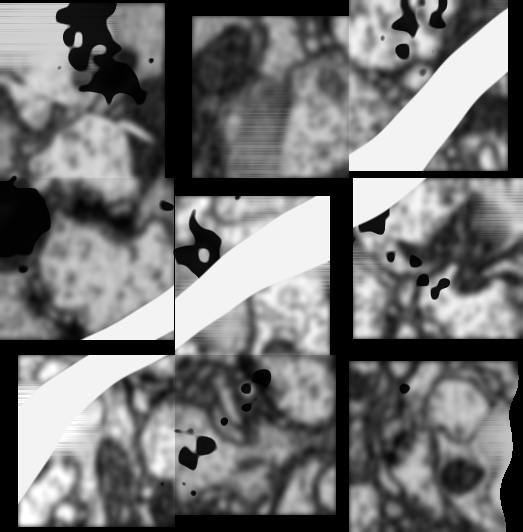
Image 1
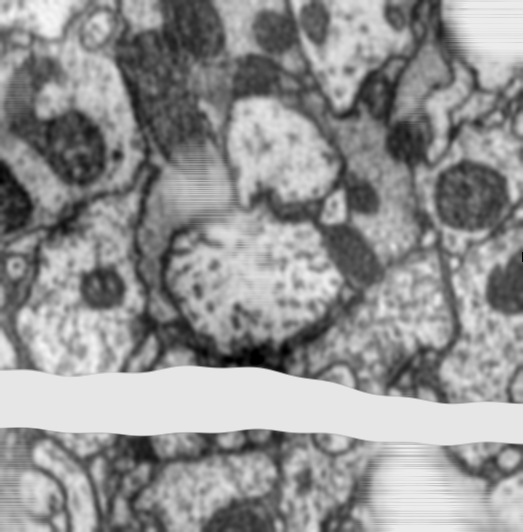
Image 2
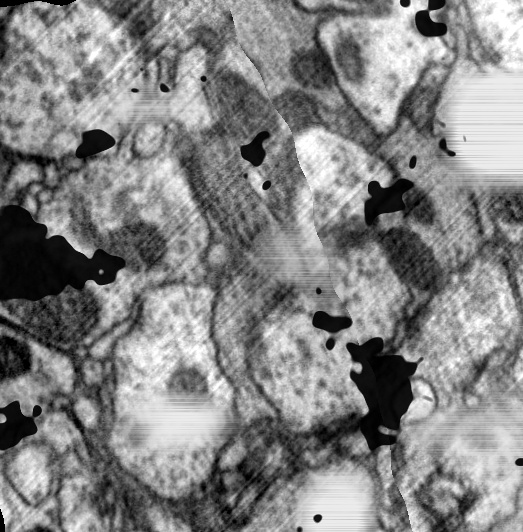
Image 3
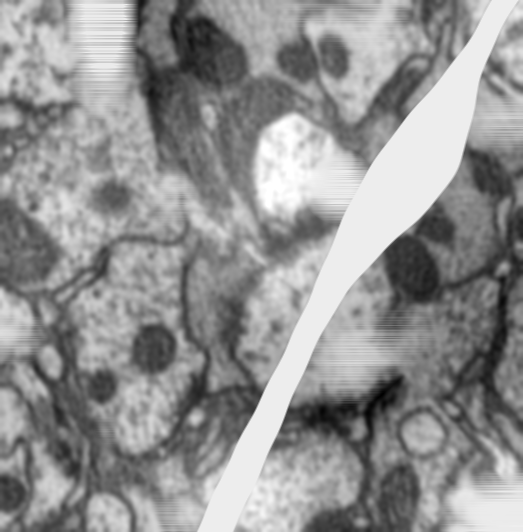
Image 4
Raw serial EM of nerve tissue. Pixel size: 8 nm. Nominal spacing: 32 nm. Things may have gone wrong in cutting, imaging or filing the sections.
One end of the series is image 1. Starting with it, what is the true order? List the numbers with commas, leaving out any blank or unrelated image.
1, 4, 3, 2

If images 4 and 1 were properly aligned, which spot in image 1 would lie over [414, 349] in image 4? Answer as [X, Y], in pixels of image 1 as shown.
[12, 320]

